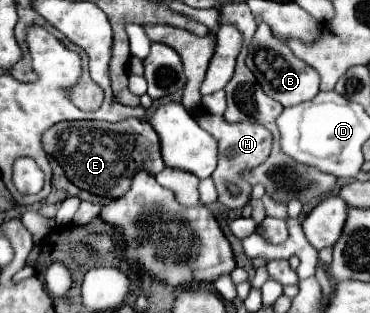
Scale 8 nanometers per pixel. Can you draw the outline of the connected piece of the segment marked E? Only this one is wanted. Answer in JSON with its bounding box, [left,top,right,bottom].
[43,119,165,199]

